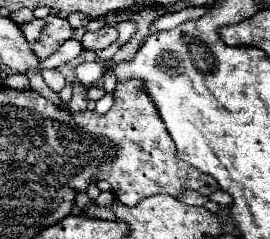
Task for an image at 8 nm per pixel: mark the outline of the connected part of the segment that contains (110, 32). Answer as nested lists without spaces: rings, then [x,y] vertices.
[[[113,26],[101,28],[101,30],[93,32],[93,34],[85,32],[85,36],[81,38],[81,46],[83,46],[83,50],[93,50],[93,52],[97,52],[97,50],[103,50],[103,48],[107,48],[109,44],[113,44],[117,36],[119,36],[119,34],[117,34],[117,30],[115,30]]]

